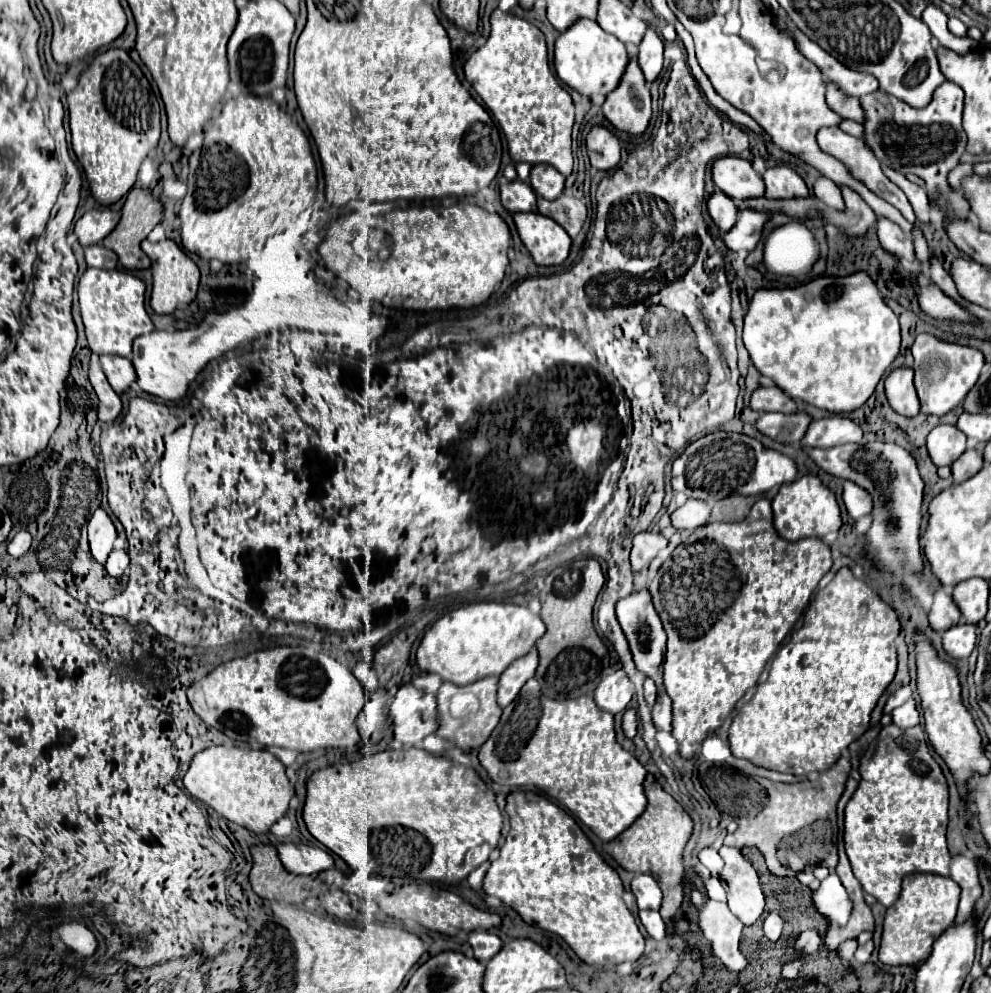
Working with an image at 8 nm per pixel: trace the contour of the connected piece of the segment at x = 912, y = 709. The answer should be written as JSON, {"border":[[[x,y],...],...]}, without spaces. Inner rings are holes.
{"border":[[[909,699],[905,705],[893,709],[891,717],[893,717],[893,723],[895,723],[899,729],[909,729],[909,727],[919,725],[919,711],[917,711],[915,699]]]}

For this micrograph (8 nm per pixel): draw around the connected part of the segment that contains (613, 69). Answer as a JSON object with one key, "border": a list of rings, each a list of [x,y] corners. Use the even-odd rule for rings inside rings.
{"border":[[[577,21],[575,25],[571,25],[571,29],[557,37],[553,65],[557,77],[577,93],[585,97],[609,95],[613,89],[617,89],[619,79],[629,65],[629,55],[625,51],[625,45],[613,35],[605,33],[597,25],[597,21]]]}

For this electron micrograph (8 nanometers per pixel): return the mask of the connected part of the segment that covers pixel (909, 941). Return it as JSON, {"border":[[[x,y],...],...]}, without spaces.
{"border":[[[931,873],[907,875],[903,879],[899,899],[885,913],[879,961],[885,965],[913,965],[925,961],[931,955],[931,947],[939,935],[953,925],[959,905],[959,891],[959,885],[955,885],[951,877]]]}

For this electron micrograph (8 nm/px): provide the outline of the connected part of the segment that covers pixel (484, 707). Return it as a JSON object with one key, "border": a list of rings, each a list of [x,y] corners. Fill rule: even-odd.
{"border":[[[485,677],[485,679],[479,679],[467,687],[457,687],[453,683],[443,683],[439,693],[437,693],[437,703],[439,703],[439,729],[437,729],[437,735],[443,737],[443,739],[449,739],[453,741],[459,749],[463,751],[469,751],[469,749],[479,749],[487,737],[491,735],[491,731],[495,729],[495,725],[499,723],[499,717],[501,717],[501,707],[497,705],[497,677]],[[457,691],[471,691],[479,697],[481,701],[481,707],[477,713],[469,715],[469,717],[461,717],[461,719],[455,719],[449,715],[449,699],[457,693]]]}

